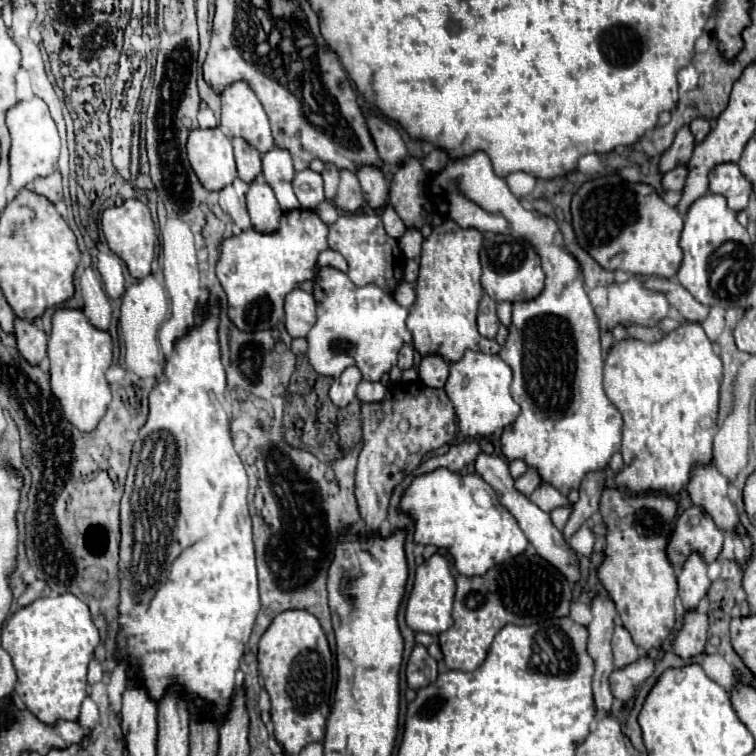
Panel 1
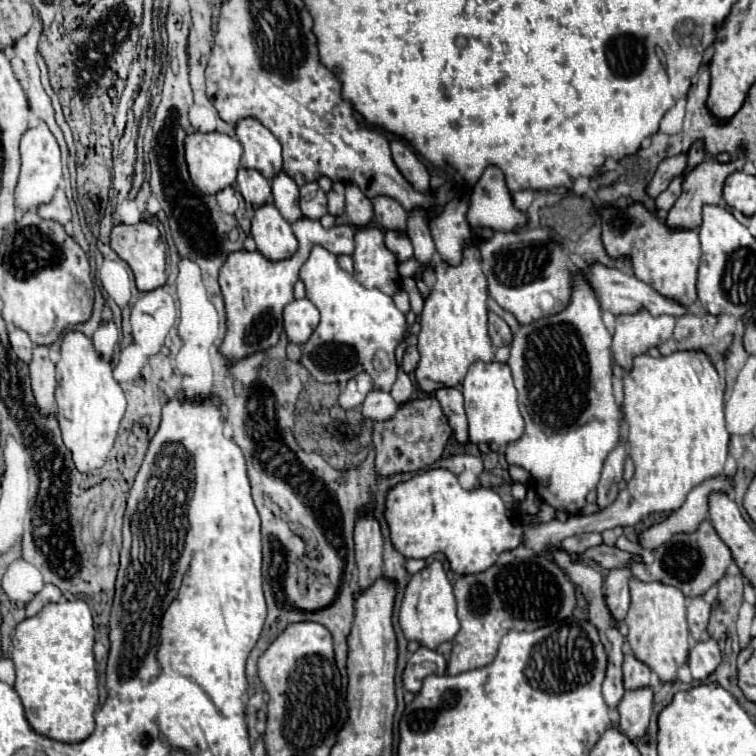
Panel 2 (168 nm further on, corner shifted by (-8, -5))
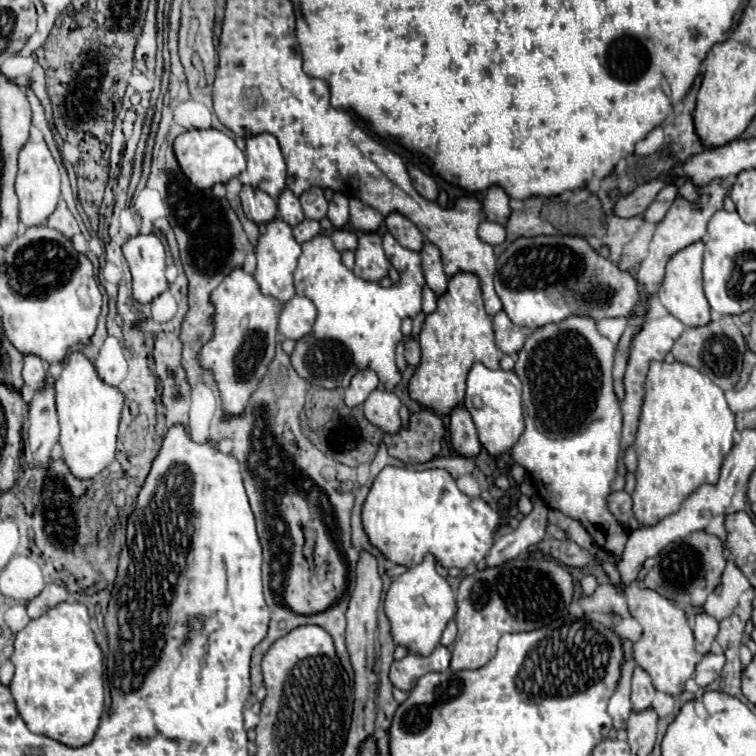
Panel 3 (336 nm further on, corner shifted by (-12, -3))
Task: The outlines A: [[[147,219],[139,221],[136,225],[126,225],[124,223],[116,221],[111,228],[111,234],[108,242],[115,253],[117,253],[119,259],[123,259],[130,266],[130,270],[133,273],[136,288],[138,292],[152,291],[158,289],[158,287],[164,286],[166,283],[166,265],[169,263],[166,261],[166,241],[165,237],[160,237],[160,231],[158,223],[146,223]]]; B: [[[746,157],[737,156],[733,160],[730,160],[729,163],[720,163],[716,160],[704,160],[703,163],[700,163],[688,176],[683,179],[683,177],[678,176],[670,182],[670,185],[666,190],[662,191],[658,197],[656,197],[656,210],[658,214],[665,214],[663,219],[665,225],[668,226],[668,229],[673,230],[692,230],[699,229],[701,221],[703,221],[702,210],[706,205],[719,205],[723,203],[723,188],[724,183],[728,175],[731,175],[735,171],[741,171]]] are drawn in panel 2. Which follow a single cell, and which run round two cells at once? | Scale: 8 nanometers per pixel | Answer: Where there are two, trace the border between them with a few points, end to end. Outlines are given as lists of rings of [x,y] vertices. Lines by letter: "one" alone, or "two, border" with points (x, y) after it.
A: one
B: two, border (684, 179), (679, 194), (665, 214)

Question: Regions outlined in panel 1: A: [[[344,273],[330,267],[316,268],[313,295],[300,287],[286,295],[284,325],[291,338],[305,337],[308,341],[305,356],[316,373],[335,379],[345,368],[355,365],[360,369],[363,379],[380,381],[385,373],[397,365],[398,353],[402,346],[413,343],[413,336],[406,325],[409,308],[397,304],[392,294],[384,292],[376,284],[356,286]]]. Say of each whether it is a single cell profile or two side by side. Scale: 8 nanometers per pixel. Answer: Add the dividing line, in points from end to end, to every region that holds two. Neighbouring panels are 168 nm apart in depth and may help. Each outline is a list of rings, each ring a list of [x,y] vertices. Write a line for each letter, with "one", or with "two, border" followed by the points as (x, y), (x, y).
A: two, border (313, 295), (316, 319), (305, 337)

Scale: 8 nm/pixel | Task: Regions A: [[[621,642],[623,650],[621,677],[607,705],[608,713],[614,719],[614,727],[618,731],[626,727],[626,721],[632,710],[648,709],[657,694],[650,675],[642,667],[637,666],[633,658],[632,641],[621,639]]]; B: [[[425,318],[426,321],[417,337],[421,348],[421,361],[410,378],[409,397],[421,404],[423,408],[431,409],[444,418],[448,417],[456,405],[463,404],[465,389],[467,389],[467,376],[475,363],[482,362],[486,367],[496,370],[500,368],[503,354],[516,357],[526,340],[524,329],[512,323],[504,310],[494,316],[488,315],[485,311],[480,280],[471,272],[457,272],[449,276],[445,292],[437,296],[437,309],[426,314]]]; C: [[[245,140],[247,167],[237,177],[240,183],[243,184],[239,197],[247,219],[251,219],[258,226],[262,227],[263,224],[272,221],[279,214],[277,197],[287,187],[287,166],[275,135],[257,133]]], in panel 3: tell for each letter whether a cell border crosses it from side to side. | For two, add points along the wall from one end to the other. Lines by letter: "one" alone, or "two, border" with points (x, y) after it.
A: two, border (636, 665), (632, 669), (630, 678), (630, 699), (633, 709)
B: two, border (493, 316), (492, 329), (494, 341), (502, 354)
C: two, border (243, 186), (247, 184), (261, 188), (276, 199)

